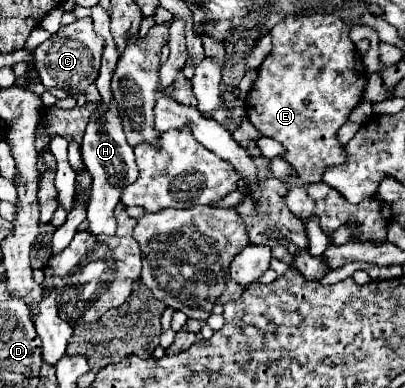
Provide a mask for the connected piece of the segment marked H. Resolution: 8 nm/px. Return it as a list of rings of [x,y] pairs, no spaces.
[[[115,97],[111,99],[111,105],[103,109],[103,101],[97,103],[95,117],[87,123],[83,141],[81,141],[81,155],[87,171],[93,177],[91,185],[91,197],[87,203],[87,221],[89,221],[89,231],[93,235],[115,235],[115,217],[113,211],[121,199],[121,191],[137,179],[137,163],[133,155],[133,147],[125,141],[123,133],[123,121],[119,117],[119,109],[115,105]]]

